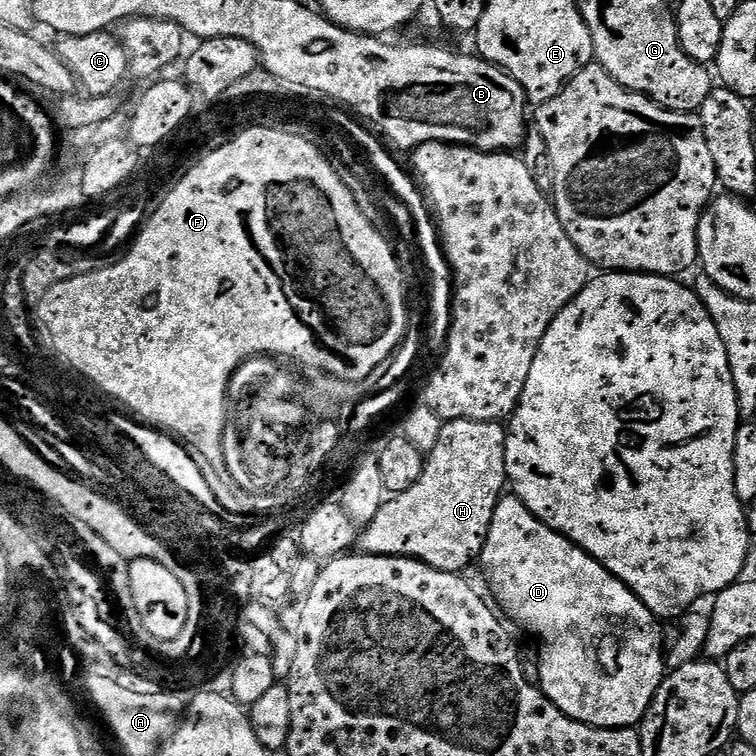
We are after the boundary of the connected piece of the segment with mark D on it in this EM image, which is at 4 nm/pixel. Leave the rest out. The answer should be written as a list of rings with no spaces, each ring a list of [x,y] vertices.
[[[505,494],[500,497],[478,564],[479,567],[484,567],[484,572],[488,575],[488,584],[492,587],[493,597],[491,596],[491,599],[498,605],[499,611],[513,625],[516,623],[518,627],[525,628],[532,636],[540,636],[540,644],[544,649],[540,652],[538,687],[545,696],[550,698],[550,702],[554,702],[554,706],[558,706],[558,710],[562,710],[570,718],[581,720],[583,724],[590,724],[594,728],[631,729],[643,721],[644,715],[647,714],[648,707],[656,697],[660,683],[663,682],[666,675],[666,644],[660,641],[659,626],[661,627],[661,625],[658,623],[657,617],[652,615],[652,611],[617,576],[607,572],[604,565],[581,550],[577,544],[561,536],[554,529],[546,527],[515,494]]]

